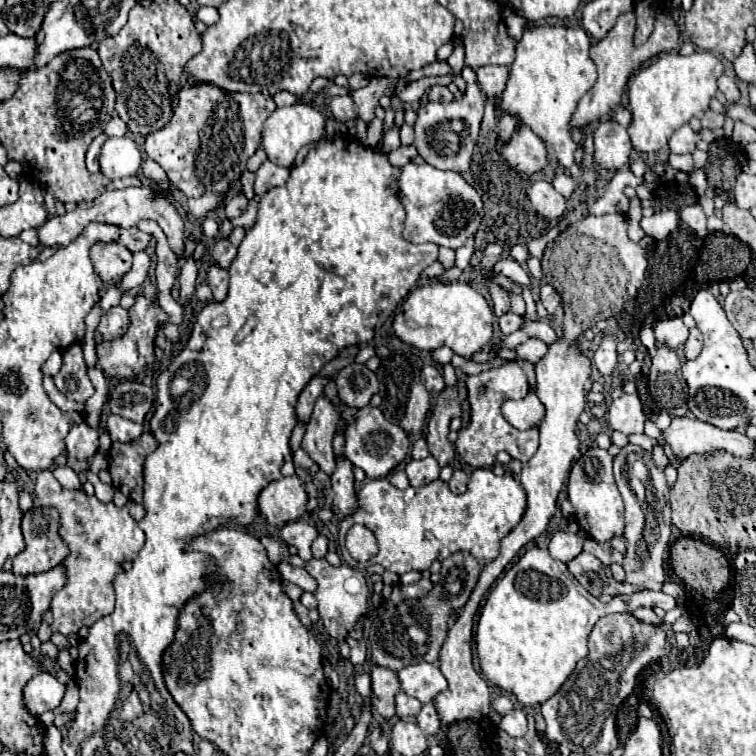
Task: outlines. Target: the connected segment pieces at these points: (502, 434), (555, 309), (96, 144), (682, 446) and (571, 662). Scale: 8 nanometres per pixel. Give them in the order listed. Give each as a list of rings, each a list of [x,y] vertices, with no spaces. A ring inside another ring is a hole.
[[[511,359],[511,361],[505,361],[503,365],[483,371],[475,377],[467,377],[465,385],[467,385],[467,393],[469,393],[471,417],[469,417],[469,425],[459,431],[459,437],[455,441],[455,451],[461,457],[461,461],[473,469],[491,467],[495,463],[497,453],[507,451],[513,459],[527,463],[539,447],[539,429],[531,427],[527,431],[519,431],[501,413],[501,403],[505,399],[523,399],[529,393],[529,383],[527,383],[527,375],[525,375],[523,367],[515,359]],[[483,383],[487,383],[485,393],[481,393]]]
[[[543,283],[543,285],[541,285],[541,303],[543,303],[543,307],[549,311],[549,315],[551,315],[555,321],[561,321],[561,319],[563,319],[561,295],[555,291],[553,285],[549,285],[549,283]]]
[[[105,132],[101,133],[101,135],[97,136],[92,141],[86,152],[86,166],[87,169],[93,174],[96,174],[100,171],[99,156],[101,152],[101,147],[107,138],[108,137]]]
[[[675,417],[671,419],[671,425],[661,433],[663,441],[655,441],[655,439],[649,439],[647,435],[629,435],[629,441],[651,451],[655,443],[667,443],[671,447],[671,451],[679,457],[689,457],[693,453],[711,453],[715,449],[723,449],[731,455],[737,455],[737,457],[751,457],[755,453],[755,443],[753,439],[749,439],[747,435],[739,433],[739,431],[723,431],[723,429],[717,429],[713,425],[707,425],[695,417]]]
[[[531,547],[527,553],[495,583],[491,589],[475,631],[475,645],[477,645],[477,657],[483,675],[497,687],[501,687],[507,693],[513,693],[517,701],[523,707],[533,707],[537,703],[547,701],[557,693],[557,689],[565,683],[565,679],[573,673],[579,659],[587,655],[587,637],[595,623],[609,613],[625,613],[633,611],[637,607],[661,608],[665,611],[679,607],[679,603],[662,591],[641,591],[627,597],[631,599],[631,605],[623,601],[623,597],[615,597],[611,603],[601,603],[597,597],[591,597],[579,581],[569,573],[567,565],[561,561],[555,561],[547,547]]]

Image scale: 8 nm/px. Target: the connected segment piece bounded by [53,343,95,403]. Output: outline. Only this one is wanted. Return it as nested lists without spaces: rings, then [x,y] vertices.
[[[79,343],[63,351],[63,367],[53,377],[53,381],[57,389],[71,401],[85,403],[95,393],[95,387],[87,375],[87,365],[83,361],[83,351]]]

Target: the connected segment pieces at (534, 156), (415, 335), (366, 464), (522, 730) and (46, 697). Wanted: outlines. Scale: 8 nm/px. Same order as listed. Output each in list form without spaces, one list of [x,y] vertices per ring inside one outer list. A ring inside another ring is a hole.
[[[525,125],[501,147],[501,155],[515,171],[525,175],[533,175],[549,163],[545,143]]]
[[[431,281],[417,287],[403,301],[401,309],[393,319],[393,333],[407,345],[421,351],[433,351],[447,345],[453,353],[461,357],[471,357],[489,343],[493,335],[493,311],[483,295],[465,283],[441,283]]]
[[[367,405],[357,411],[355,421],[351,421],[345,429],[345,459],[349,459],[355,467],[363,469],[367,479],[387,477],[407,455],[409,451],[409,435],[401,425],[395,425],[383,417],[383,413]]]
[[[513,709],[501,719],[501,729],[511,737],[523,737],[527,733],[527,719],[523,709]]]
[[[39,673],[35,675],[23,689],[23,701],[35,717],[43,715],[45,711],[53,711],[59,707],[61,699],[65,695],[65,685],[57,681],[51,673]]]

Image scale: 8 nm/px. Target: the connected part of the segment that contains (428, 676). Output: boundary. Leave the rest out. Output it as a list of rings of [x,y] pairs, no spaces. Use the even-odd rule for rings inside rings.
[[[415,663],[399,671],[403,693],[417,697],[421,703],[433,701],[433,697],[447,689],[447,681],[441,669],[433,663]]]

